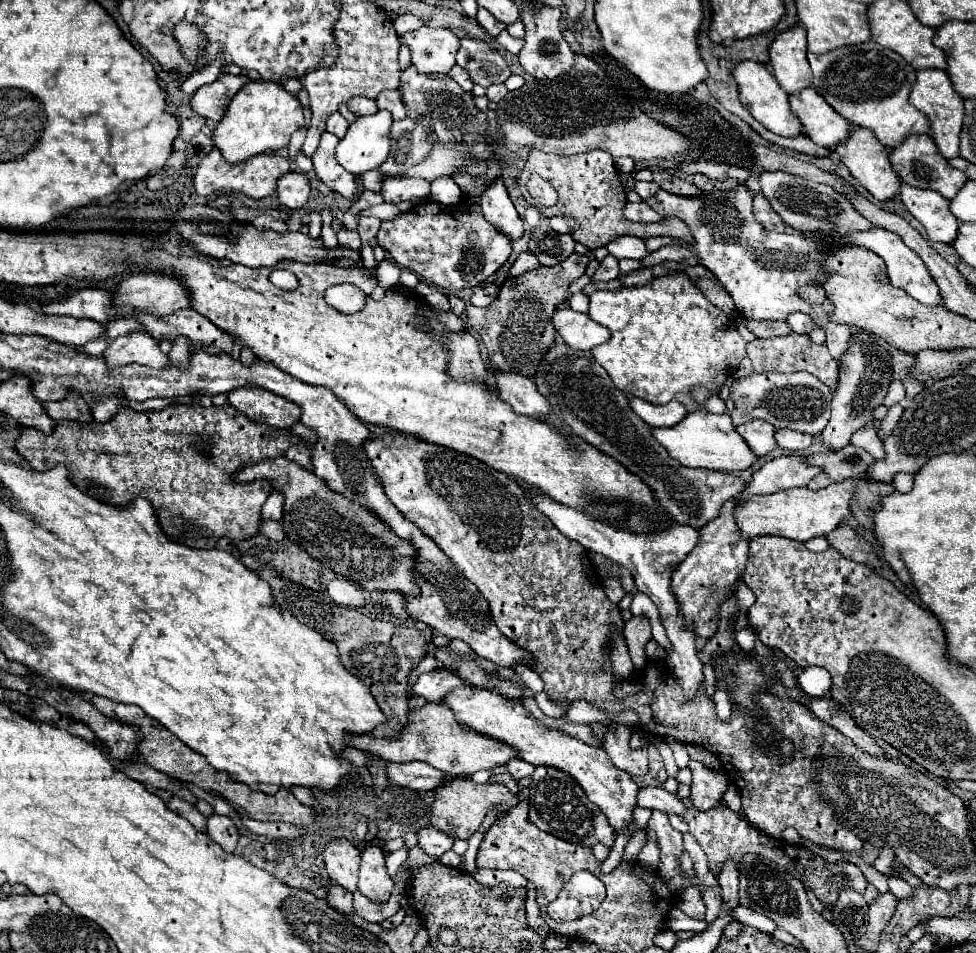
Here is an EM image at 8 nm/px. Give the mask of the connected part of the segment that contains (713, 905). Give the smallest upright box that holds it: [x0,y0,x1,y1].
[701,885,721,921]

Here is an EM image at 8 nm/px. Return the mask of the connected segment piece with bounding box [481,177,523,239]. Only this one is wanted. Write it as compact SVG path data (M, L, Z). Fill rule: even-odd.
M497 177L485 187L481 195L481 209L485 219L497 225L497 229L501 229L501 233L505 233L509 239L519 239L523 235L523 221L507 195L503 179Z

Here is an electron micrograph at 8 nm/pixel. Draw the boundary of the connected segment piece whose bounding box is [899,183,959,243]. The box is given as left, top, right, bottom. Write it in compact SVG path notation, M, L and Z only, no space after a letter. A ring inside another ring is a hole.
M901 183L899 199L907 207L907 211L925 227L931 241L953 241L959 229L959 221L951 215L949 201L945 197L941 197L937 191L917 189Z

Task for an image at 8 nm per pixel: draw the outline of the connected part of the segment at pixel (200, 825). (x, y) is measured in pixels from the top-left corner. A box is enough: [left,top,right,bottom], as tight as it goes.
[167,797,207,831]

